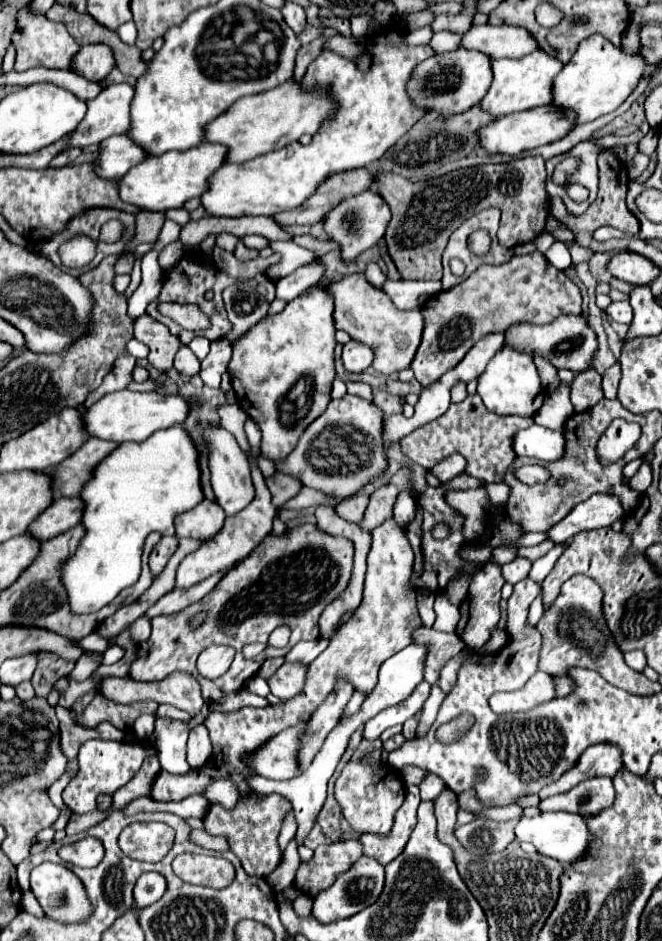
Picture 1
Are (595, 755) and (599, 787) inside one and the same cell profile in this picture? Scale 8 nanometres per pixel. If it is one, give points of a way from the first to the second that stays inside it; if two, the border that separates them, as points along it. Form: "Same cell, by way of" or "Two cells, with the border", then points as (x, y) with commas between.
Two cells, with the border (542, 799), (566, 793), (587, 779), (594, 779), (595, 777), (612, 778)

